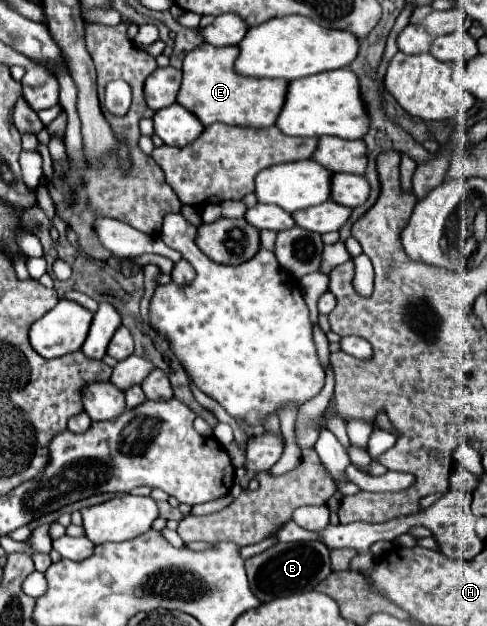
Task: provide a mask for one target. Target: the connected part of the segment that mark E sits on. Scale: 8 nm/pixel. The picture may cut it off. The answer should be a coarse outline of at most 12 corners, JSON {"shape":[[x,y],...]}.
{"shape":[[238,47],[186,53],[176,101],[204,127],[272,127],[284,79],[240,77]]}

